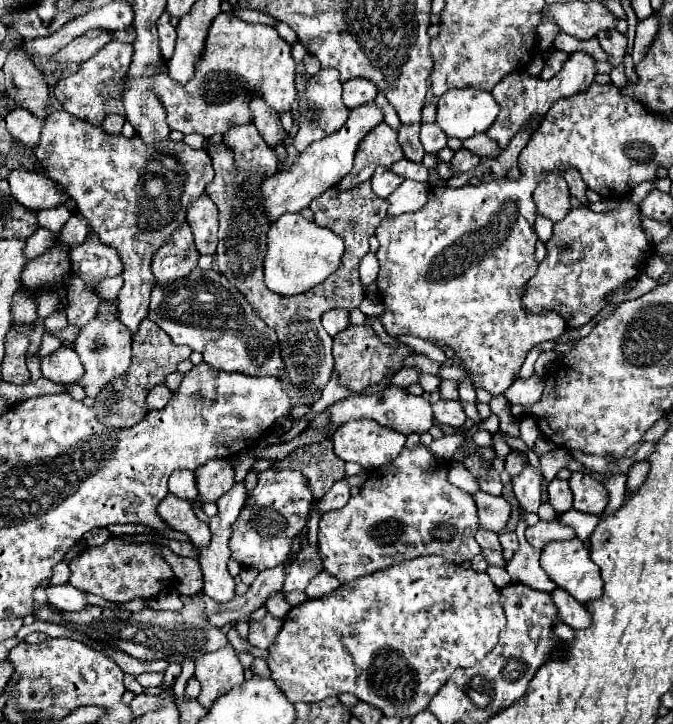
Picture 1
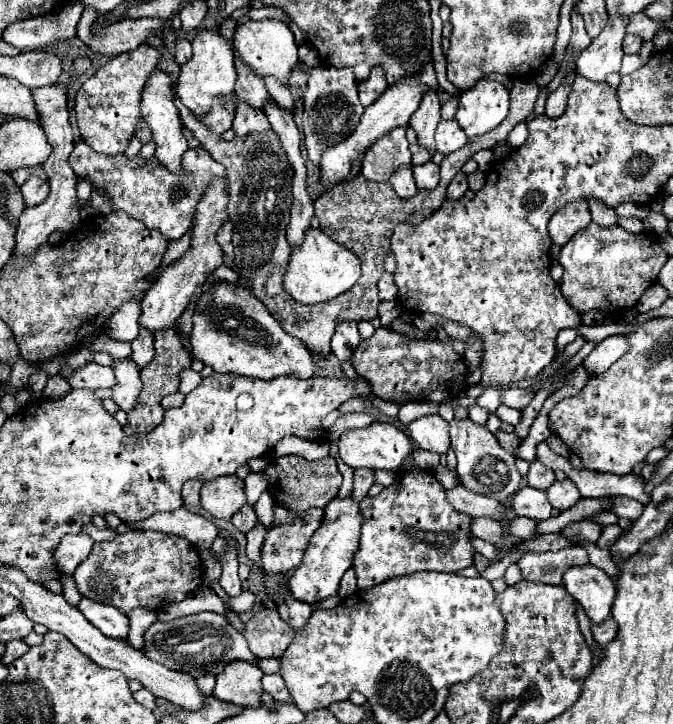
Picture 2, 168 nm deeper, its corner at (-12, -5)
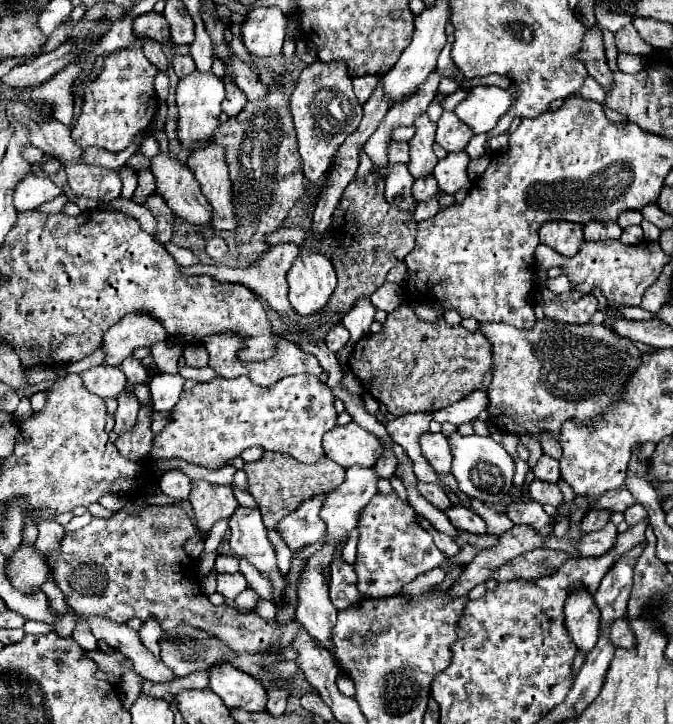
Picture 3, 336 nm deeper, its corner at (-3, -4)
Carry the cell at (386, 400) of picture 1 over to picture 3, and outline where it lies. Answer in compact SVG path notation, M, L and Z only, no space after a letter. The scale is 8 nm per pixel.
M423 433L419 437L419 445L423 451L423 457L435 467L439 473L449 473L451 469L451 453L449 453L449 443L443 433Z

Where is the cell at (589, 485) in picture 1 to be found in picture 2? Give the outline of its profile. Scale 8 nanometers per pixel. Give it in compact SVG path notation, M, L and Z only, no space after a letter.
M616 496L614 506L612 506L612 512L618 514L620 518L628 518L630 522L634 522L636 518L642 516L642 512L644 512L644 504L640 504L638 500L632 500L632 498Z

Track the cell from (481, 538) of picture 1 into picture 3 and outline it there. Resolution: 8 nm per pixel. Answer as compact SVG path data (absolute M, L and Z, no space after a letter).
M455 505L451 511L447 511L447 517L449 517L449 521L451 521L457 529L461 529L461 531L475 533L475 535L487 533L485 521L483 521L477 513L473 513L473 511L469 511L469 509L461 507L461 505Z

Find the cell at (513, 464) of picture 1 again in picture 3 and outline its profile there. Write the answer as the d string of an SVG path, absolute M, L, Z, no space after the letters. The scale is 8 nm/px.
M541 455L541 459L537 461L537 465L531 471L533 471L535 479L555 483L559 479L559 461L557 459L551 459L547 455Z

